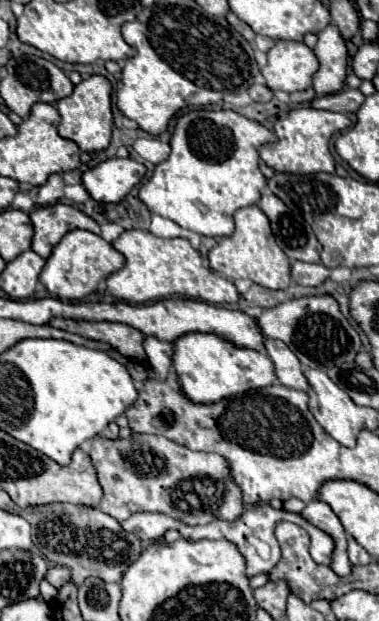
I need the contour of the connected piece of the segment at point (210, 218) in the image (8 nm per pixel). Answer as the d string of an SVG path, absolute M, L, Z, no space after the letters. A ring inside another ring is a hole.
M190 110L178 118L170 138L172 152L168 160L156 166L154 176L142 186L140 200L148 206L152 214L170 218L186 230L210 238L230 236L234 232L234 212L238 208L256 204L260 200L262 188L266 186L266 180L258 168L258 148L268 142L276 142L274 132L234 110Z

